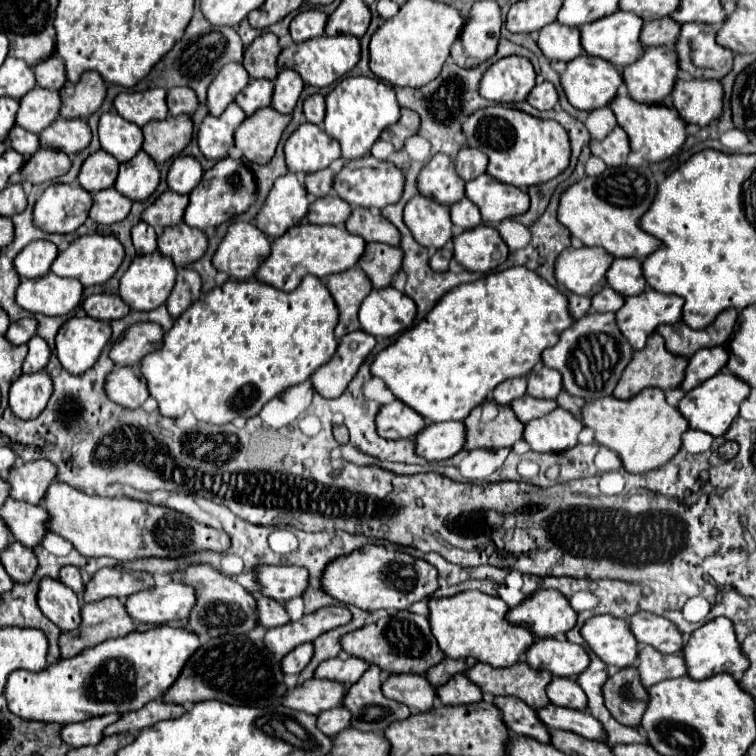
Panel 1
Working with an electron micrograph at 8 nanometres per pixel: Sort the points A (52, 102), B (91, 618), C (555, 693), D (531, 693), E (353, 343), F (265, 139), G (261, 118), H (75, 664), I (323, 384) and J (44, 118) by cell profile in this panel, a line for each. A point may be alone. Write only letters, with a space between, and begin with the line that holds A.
A J
B
C
D
E I
F G
H

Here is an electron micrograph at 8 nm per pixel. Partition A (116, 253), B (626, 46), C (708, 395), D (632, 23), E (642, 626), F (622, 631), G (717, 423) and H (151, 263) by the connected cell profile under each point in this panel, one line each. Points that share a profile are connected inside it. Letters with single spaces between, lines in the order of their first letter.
A
B D
C G
E
F
H

